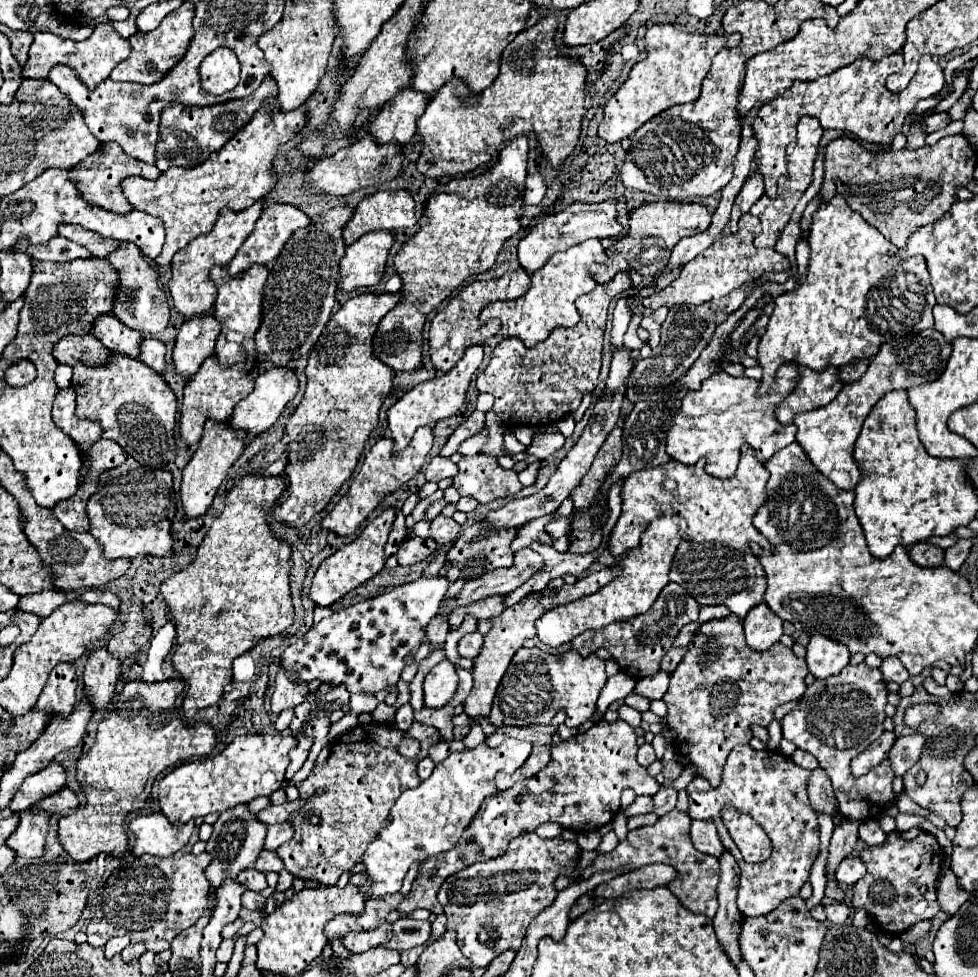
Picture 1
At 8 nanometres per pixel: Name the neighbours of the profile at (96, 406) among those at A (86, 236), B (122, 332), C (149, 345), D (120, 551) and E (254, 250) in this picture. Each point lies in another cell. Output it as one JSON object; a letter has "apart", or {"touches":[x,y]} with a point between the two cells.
{"A":"apart","B":{"touches":[123,354]},"C":{"touches":[148,366]},"D":{"touches":[143,465]},"E":"apart"}

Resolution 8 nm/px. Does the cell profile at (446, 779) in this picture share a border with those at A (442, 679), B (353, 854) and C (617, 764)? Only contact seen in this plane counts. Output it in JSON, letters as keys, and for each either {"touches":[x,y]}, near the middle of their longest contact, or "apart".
{"A":"apart","B":{"touches":[389,818]},"C":{"touches":[462,832]}}

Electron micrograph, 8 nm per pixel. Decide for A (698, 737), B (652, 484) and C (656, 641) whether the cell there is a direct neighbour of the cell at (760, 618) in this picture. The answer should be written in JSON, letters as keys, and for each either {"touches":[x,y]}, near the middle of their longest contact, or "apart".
{"A":{"touches":[751,647]},"B":{"touches":[750,609]},"C":"apart"}

